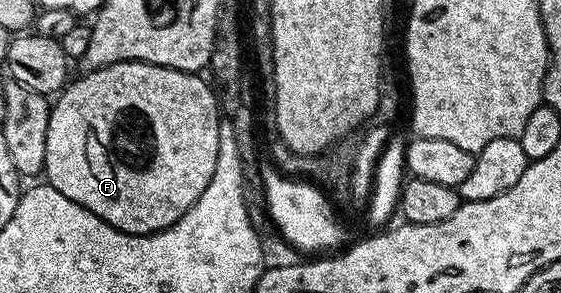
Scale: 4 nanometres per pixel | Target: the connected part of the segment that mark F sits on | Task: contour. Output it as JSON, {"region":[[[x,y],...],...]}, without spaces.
{"region":[[[116,62],[98,70],[85,72],[82,78],[74,77],[65,89],[56,95],[49,112],[47,124],[47,160],[44,177],[48,185],[55,187],[67,200],[75,200],[107,224],[128,234],[154,234],[175,224],[203,196],[203,188],[211,184],[211,172],[215,172],[215,160],[219,160],[219,128],[223,125],[223,114],[214,87],[196,73],[187,70],[172,70],[150,62]]]}

